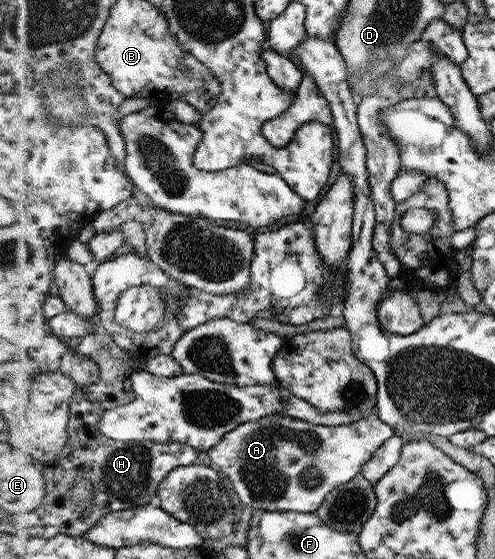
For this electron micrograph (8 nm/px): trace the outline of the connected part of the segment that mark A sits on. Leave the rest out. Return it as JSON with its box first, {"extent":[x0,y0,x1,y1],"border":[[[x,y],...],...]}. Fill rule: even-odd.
{"extent":[208,410,395,513],"border":[[[375,410],[357,421],[340,426],[317,425],[295,419],[293,416],[271,414],[265,415],[263,419],[241,424],[227,434],[208,454],[213,456],[214,466],[228,474],[235,485],[237,500],[253,507],[255,511],[263,509],[311,513],[323,503],[329,491],[362,473],[372,455],[393,436],[395,429],[383,423]]]}

